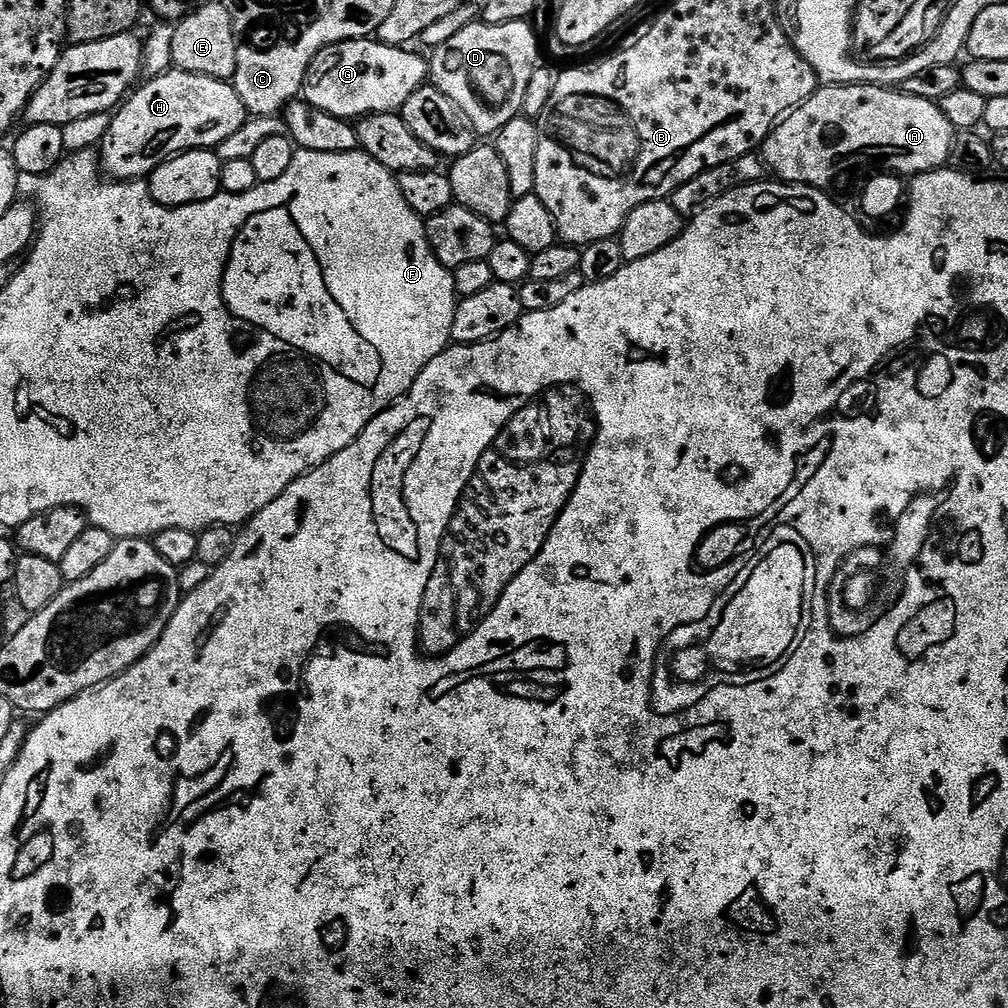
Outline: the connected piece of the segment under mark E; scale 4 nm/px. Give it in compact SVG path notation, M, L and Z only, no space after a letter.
M223 2L204 4L201 8L193 7L183 20L174 27L174 46L172 47L172 68L177 72L202 74L215 80L231 81L236 75L238 66L238 36L237 29L232 26L232 19Z

